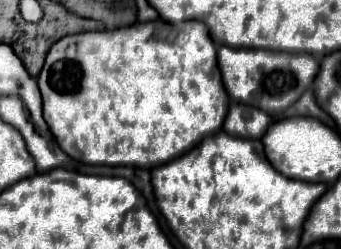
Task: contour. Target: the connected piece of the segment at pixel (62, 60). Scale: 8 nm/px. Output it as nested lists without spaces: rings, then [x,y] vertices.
[[[162,19],[146,21],[146,23],[134,23],[128,27],[112,29],[112,31],[84,31],[76,35],[66,35],[60,41],[56,41],[44,61],[44,67],[40,75],[36,77],[40,93],[42,93],[42,111],[44,119],[56,137],[60,149],[64,149],[72,159],[88,165],[134,165],[134,167],[154,167],[160,163],[168,163],[182,153],[186,153],[190,147],[200,143],[204,137],[218,133],[222,129],[224,117],[228,113],[228,95],[222,85],[220,69],[216,63],[216,45],[212,43],[208,29],[200,21],[182,21],[182,23],[166,23]]]

